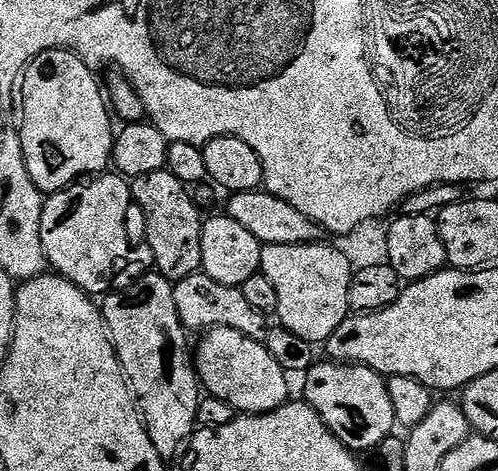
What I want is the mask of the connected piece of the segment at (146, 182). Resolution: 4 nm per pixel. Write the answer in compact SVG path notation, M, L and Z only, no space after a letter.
M158 170L157 172L149 172L145 176L137 176L131 182L131 196L132 199L143 209L143 222L147 225L147 246L151 249L151 258L155 261L154 269L159 273L162 278L168 278L172 284L185 280L185 276L193 276L200 273L203 261L201 260L201 232L203 231L203 224L205 221L204 215L199 215L199 206L191 199L192 191L181 180L177 180L177 176L173 176L170 170Z

